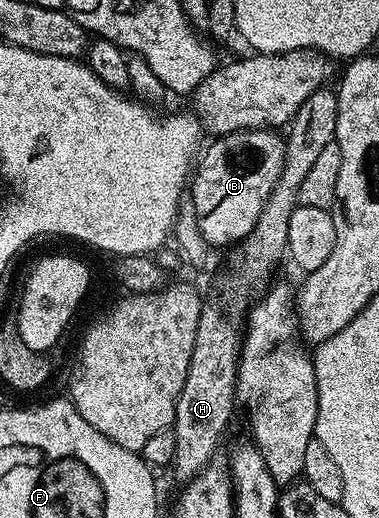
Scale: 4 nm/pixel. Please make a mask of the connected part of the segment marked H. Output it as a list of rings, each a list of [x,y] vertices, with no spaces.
[[[325,88],[306,96],[306,104],[302,104],[298,108],[298,112],[286,127],[284,167],[278,176],[278,184],[274,184],[274,192],[270,192],[254,228],[231,251],[231,253],[233,252],[232,267],[229,268],[228,274],[222,275],[220,283],[216,286],[216,291],[209,298],[207,295],[203,299],[200,307],[200,319],[198,320],[198,332],[194,336],[194,352],[190,356],[190,368],[186,372],[186,384],[182,384],[182,392],[178,396],[176,420],[171,427],[176,437],[176,451],[171,469],[176,470],[180,480],[187,480],[199,474],[205,466],[215,459],[212,457],[216,454],[216,445],[219,444],[220,437],[223,436],[224,429],[227,428],[228,421],[232,418],[232,409],[238,406],[236,366],[240,362],[240,344],[244,340],[248,312],[273,281],[272,273],[275,272],[276,265],[282,260],[285,261],[288,249],[288,221],[290,220],[290,212],[298,202],[296,190],[302,188],[302,180],[310,173],[310,168],[316,163],[317,157],[322,153],[322,148],[326,148],[326,144],[334,141],[337,124],[338,100],[336,99],[335,89]]]

